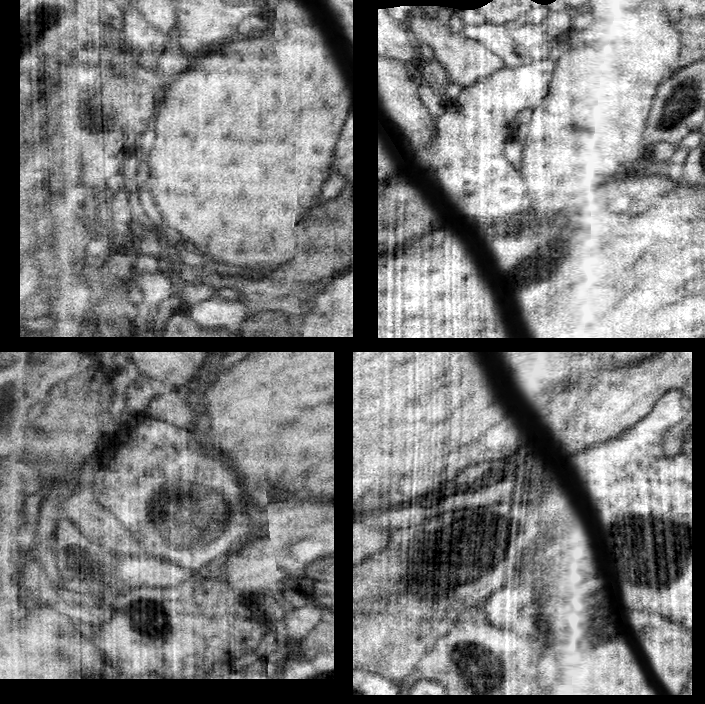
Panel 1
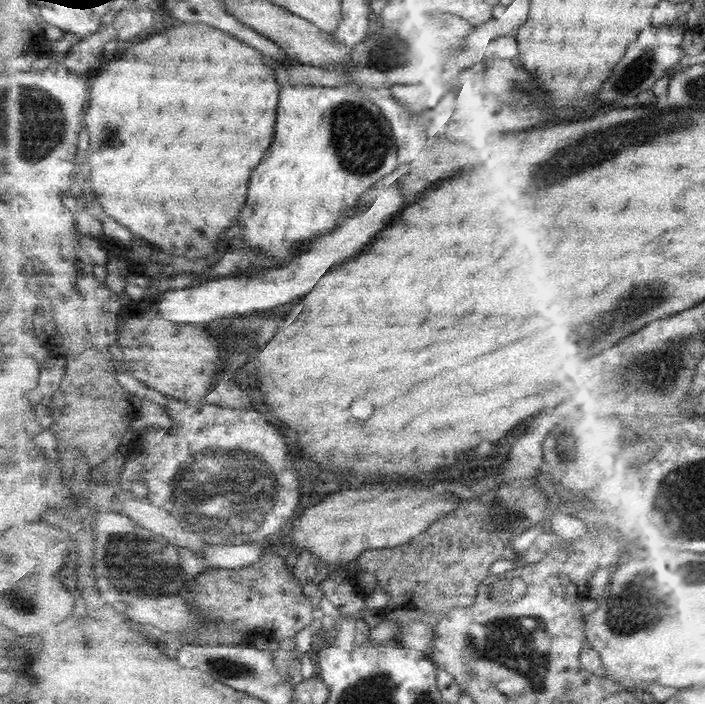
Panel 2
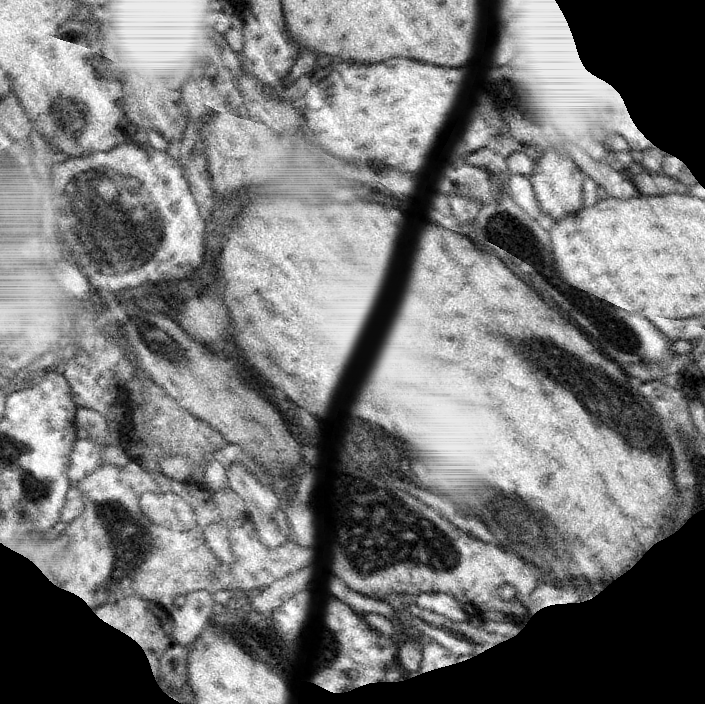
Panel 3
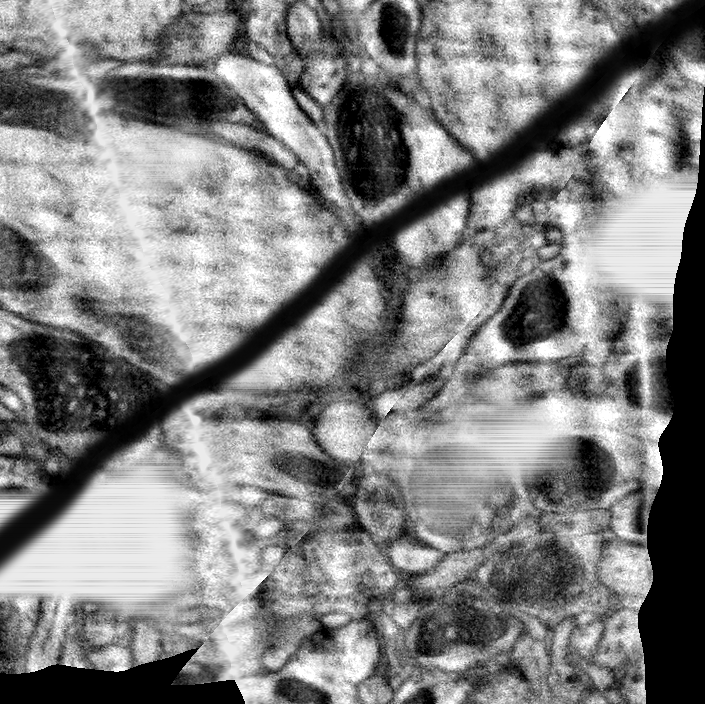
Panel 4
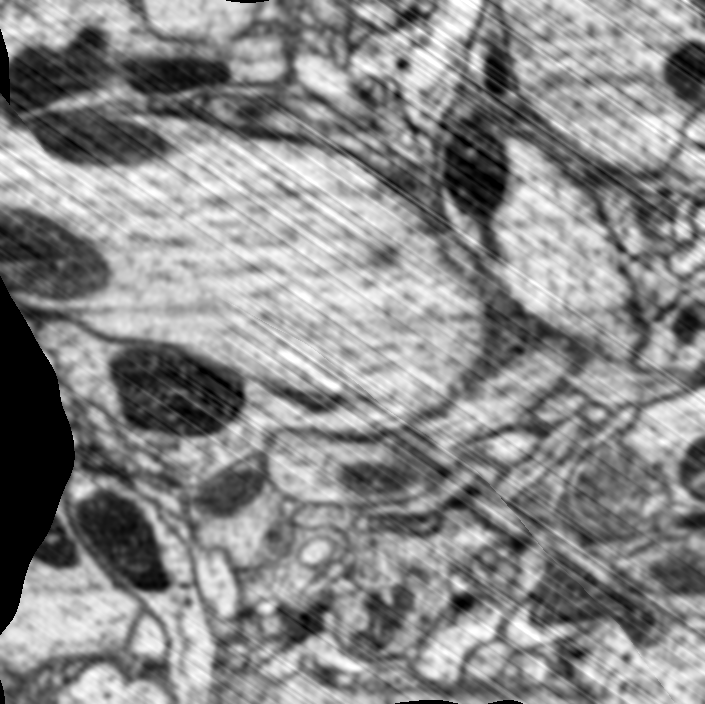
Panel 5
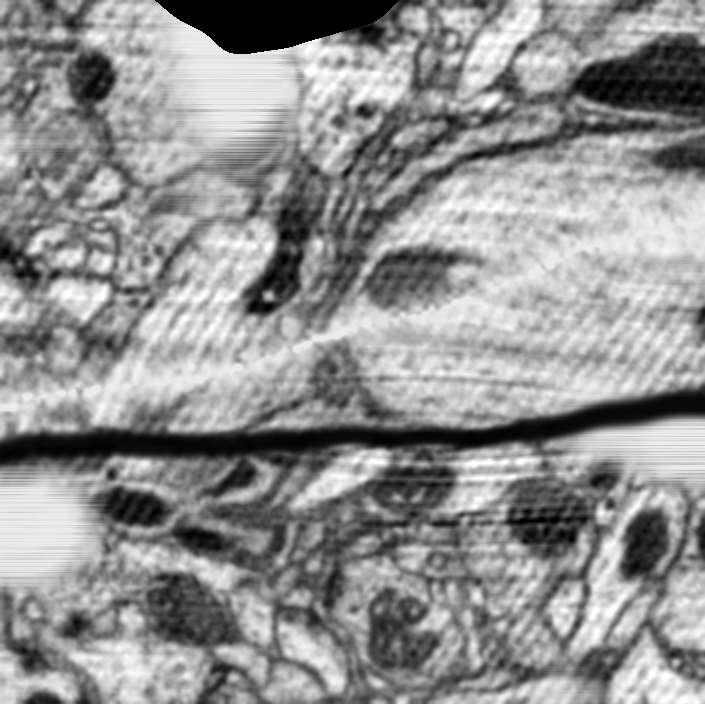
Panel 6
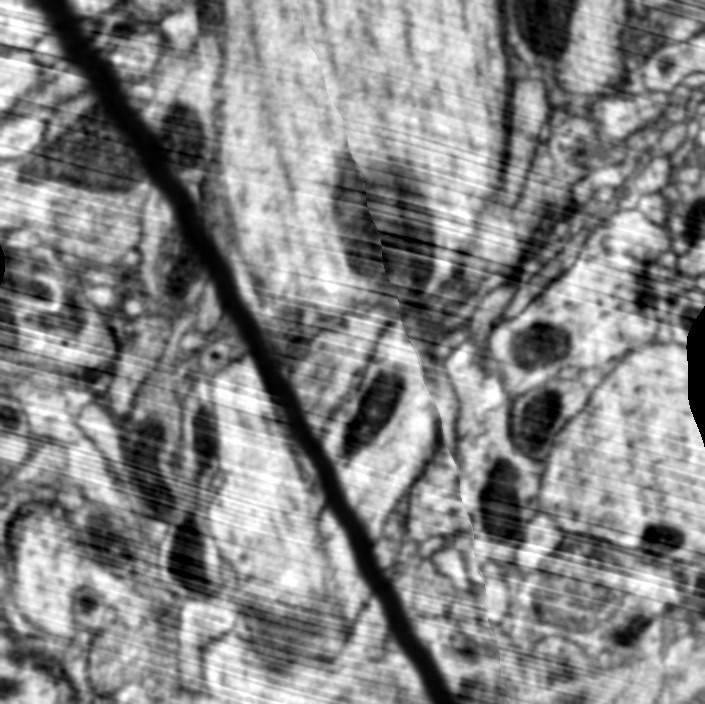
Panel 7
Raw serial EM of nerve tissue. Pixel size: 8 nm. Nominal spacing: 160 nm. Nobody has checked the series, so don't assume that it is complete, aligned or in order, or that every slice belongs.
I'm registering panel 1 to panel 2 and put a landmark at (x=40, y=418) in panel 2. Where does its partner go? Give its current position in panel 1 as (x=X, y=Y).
(x=42, y=397)

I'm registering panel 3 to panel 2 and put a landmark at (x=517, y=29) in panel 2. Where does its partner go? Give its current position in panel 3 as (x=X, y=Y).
(x=562, y=210)

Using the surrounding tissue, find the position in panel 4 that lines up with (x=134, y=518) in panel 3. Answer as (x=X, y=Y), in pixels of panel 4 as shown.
(x=216, y=573)

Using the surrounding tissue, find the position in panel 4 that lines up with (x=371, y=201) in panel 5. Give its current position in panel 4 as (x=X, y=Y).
(x=274, y=198)

